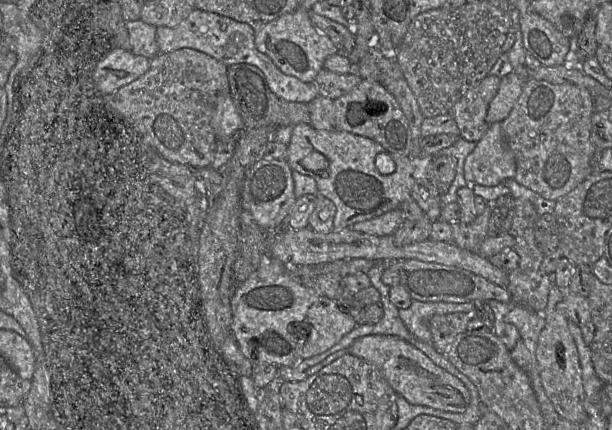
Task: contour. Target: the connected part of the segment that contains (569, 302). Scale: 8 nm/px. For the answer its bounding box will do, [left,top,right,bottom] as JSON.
[556,292,595,346]

